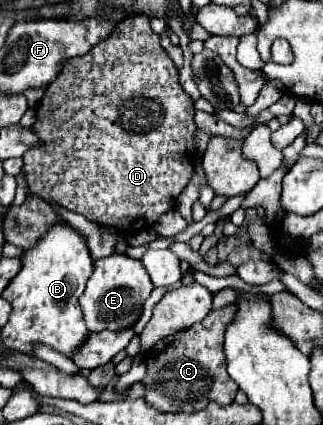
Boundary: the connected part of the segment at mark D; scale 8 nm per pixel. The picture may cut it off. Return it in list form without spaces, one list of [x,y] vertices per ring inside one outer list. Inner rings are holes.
[[[128,17],[120,21],[120,25],[114,27],[114,31],[108,35],[108,39],[94,45],[86,55],[72,57],[64,65],[64,73],[44,91],[44,97],[40,99],[40,105],[36,107],[36,123],[34,129],[40,133],[40,139],[44,141],[44,149],[32,149],[24,155],[24,177],[28,183],[28,195],[42,197],[48,203],[56,203],[68,211],[84,215],[88,221],[106,225],[106,227],[118,227],[120,233],[134,233],[144,227],[154,225],[160,215],[172,211],[176,207],[176,199],[182,193],[182,189],[188,185],[188,181],[194,175],[194,159],[196,159],[196,147],[194,147],[194,105],[190,103],[190,97],[184,93],[184,89],[178,83],[178,69],[174,67],[172,59],[160,45],[160,35],[156,35],[150,29],[150,21],[146,17]]]

